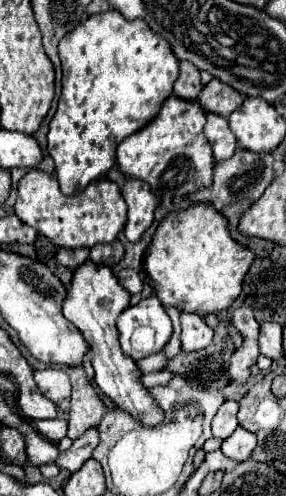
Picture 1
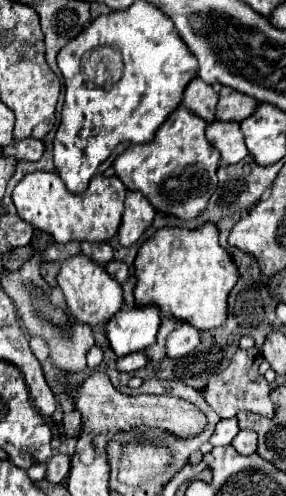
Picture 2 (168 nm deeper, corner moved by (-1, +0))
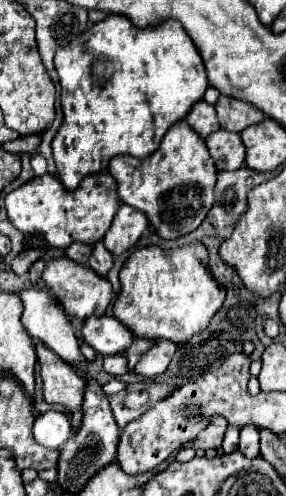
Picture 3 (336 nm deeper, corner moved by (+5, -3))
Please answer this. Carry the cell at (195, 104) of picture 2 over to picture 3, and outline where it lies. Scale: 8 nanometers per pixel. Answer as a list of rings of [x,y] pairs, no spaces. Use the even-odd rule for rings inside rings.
[[[198,101],[196,107],[192,107],[192,111],[186,117],[188,125],[202,137],[206,139],[210,133],[220,129],[220,121],[216,117],[214,105],[208,105],[206,101]]]

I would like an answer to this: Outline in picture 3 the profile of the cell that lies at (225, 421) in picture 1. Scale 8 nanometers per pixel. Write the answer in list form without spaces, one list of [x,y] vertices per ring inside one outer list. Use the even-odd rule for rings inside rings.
[[[228,427],[226,435],[224,435],[224,443],[222,443],[222,449],[224,453],[234,453],[238,449],[238,429],[236,427]]]

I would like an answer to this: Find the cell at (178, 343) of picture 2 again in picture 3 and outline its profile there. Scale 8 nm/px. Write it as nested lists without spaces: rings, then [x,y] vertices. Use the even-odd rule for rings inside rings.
[[[170,341],[154,343],[152,349],[146,351],[142,355],[142,359],[138,361],[138,365],[134,367],[134,373],[142,375],[142,377],[156,377],[156,375],[164,373],[174,351],[176,351],[176,345],[170,343]]]

